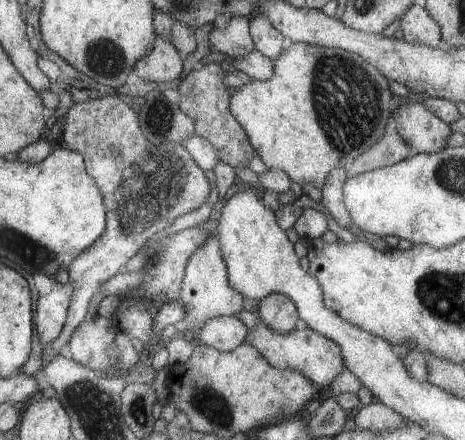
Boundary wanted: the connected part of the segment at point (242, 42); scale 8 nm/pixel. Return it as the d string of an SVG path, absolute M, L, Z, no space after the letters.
M231 16L229 22L225 29L220 30L214 28L208 35L209 44L211 49L217 49L219 52L225 54L225 56L230 56L232 60L239 59L248 55L254 49L253 44L251 44L250 32L247 32L247 17Z

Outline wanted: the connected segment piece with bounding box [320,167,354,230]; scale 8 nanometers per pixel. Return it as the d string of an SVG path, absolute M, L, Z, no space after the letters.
M343 167L328 172L324 185L320 188L321 203L341 228L354 230L348 209L344 205L343 186L346 176L347 172Z

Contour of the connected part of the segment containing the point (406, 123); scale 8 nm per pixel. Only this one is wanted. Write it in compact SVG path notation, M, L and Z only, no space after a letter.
M420 103L397 106L392 129L405 141L413 154L436 153L449 138L449 124L429 114Z

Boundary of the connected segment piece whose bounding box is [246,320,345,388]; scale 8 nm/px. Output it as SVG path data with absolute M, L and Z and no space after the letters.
M259 321L255 330L247 336L246 342L253 345L265 357L270 365L278 369L291 369L317 384L319 388L327 388L333 379L345 370L343 353L336 341L321 336L308 326L302 326L290 333L281 334L271 330L263 321Z

